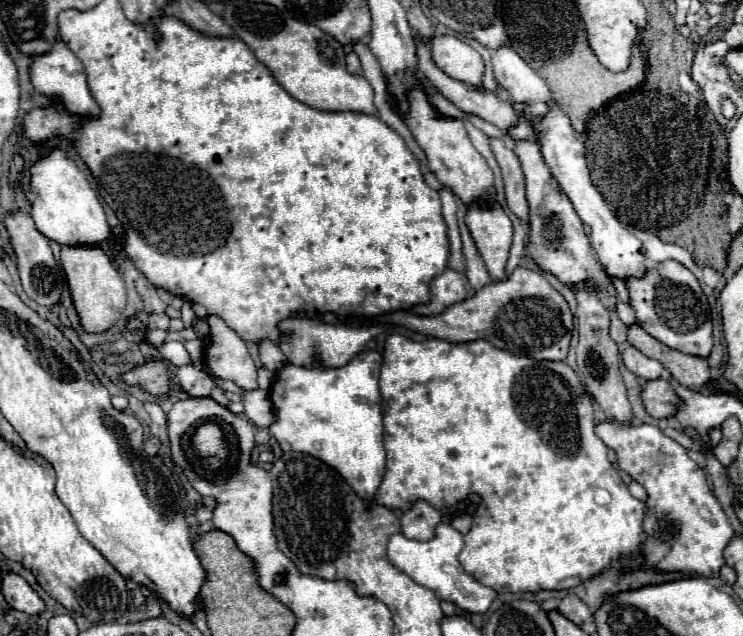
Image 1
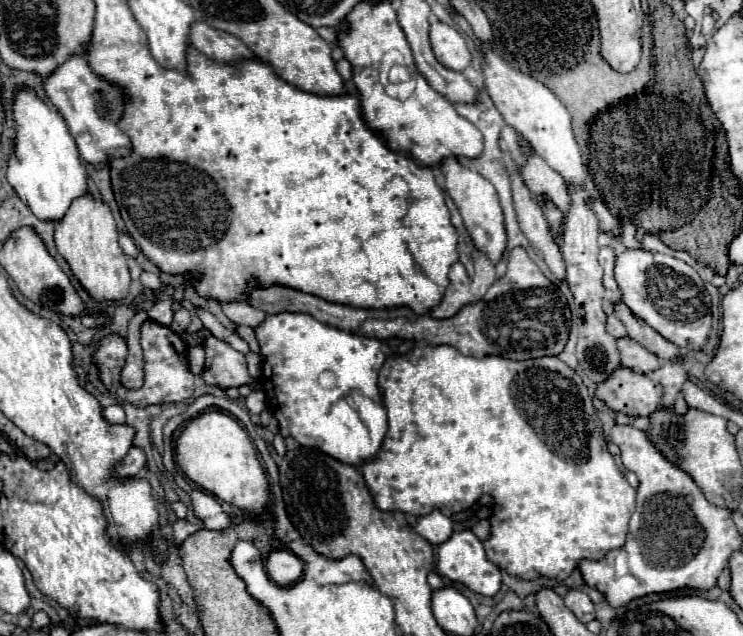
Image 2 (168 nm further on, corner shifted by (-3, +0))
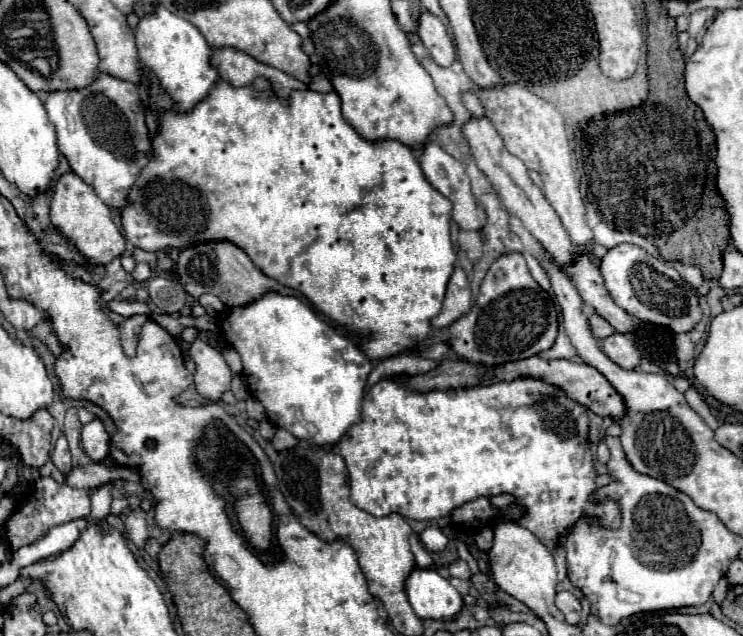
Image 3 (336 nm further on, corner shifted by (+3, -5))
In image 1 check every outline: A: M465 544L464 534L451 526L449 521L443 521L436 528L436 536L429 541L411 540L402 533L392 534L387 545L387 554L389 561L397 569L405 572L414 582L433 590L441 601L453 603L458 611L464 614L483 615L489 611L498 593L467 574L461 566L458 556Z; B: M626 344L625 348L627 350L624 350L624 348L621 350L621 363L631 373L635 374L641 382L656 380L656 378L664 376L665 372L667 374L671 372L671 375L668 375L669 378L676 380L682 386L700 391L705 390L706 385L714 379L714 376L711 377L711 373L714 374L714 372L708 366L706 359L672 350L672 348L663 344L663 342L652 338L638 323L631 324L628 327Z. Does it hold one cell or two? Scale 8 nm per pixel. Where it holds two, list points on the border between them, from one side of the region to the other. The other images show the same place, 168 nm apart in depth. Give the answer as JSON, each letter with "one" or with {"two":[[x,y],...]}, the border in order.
{"A":"one","B":{"two":[[627,345],[630,344],[648,357],[656,359],[665,371]]}}

